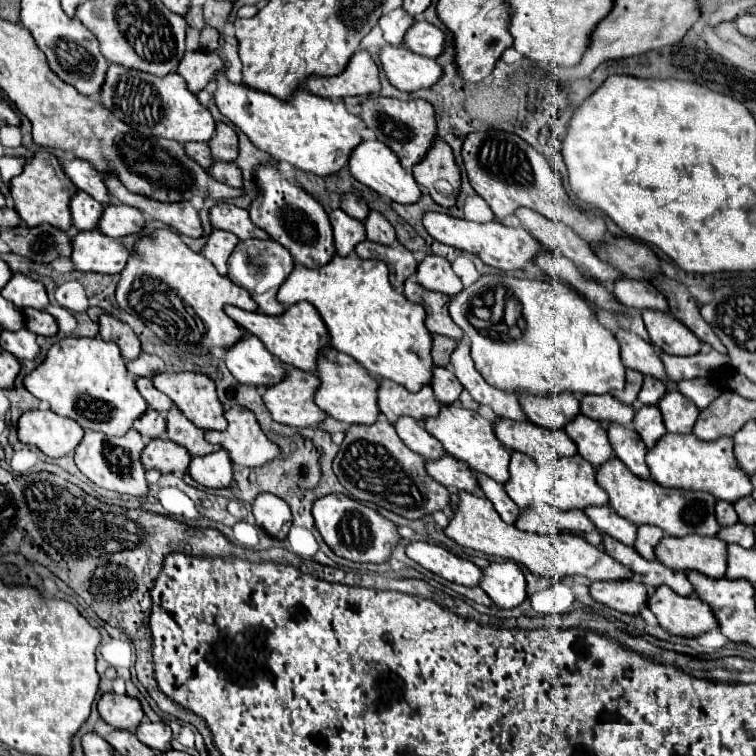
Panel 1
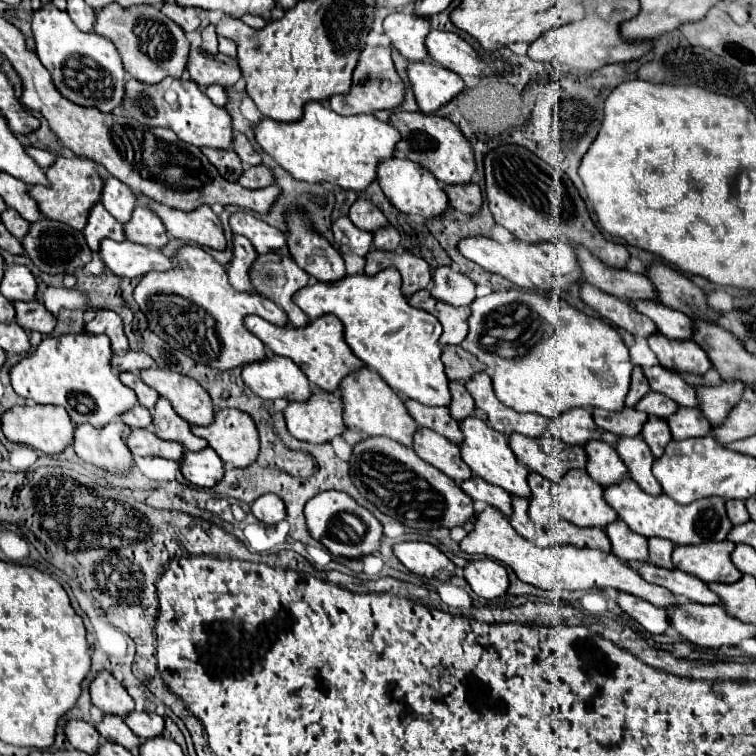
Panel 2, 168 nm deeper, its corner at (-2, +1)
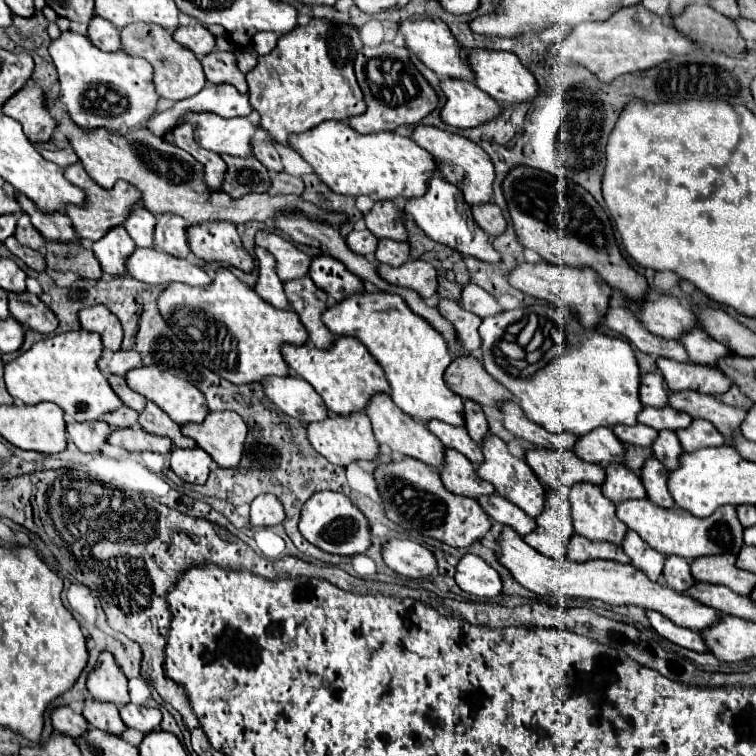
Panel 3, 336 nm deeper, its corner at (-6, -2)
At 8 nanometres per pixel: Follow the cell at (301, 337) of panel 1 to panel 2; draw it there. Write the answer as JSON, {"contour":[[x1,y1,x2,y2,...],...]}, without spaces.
{"contour":[[249,315,245,319,245,325,251,333,255,333,263,341,263,345,271,353,291,359,295,365,299,365,299,369,307,375,307,379,315,387,319,387,327,393,335,393,339,389,343,377,365,367,365,363,357,355,353,355,353,351,347,347,345,339,343,339,343,323,339,323,339,319,335,319,333,315,323,315,315,321,311,321,303,329,277,327,255,315]]}

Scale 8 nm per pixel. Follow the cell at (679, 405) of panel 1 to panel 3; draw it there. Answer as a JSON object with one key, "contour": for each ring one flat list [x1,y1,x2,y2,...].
{"contour":[[695,418,691,422,691,426,677,430,677,438,685,452,695,452,699,448,725,444,725,438,719,434,719,430,715,430,715,426,711,426,711,422,701,420,701,418]]}

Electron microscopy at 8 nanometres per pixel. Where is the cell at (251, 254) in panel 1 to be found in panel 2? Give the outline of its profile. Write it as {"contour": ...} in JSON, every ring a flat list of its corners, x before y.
{"contour":[[279,253,259,255,251,271,251,281,259,295,275,301,287,313,293,327,309,323,307,315,293,303,293,295,309,283,309,275,293,259]]}

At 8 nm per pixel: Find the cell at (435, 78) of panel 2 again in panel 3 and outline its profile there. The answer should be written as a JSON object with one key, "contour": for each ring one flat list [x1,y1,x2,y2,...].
{"contour":[[447,78,439,82,439,88,445,96,445,104,441,106,439,116,449,126,473,128,501,112,501,106,473,82]]}

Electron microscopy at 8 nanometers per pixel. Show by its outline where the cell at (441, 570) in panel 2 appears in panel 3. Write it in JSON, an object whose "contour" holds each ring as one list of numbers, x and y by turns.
{"contour":[[389,540,383,546,383,560,389,568,409,578,427,578,437,572,435,554,411,540]]}

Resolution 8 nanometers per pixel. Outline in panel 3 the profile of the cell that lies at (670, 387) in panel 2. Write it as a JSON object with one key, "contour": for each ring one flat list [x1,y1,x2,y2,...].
{"contour":[[669,390,669,404,679,412,687,412,691,418,709,420,725,438,729,438,731,432,739,428,739,424,745,418,745,410,727,406,715,396,699,394,697,390,683,390,683,392]]}

